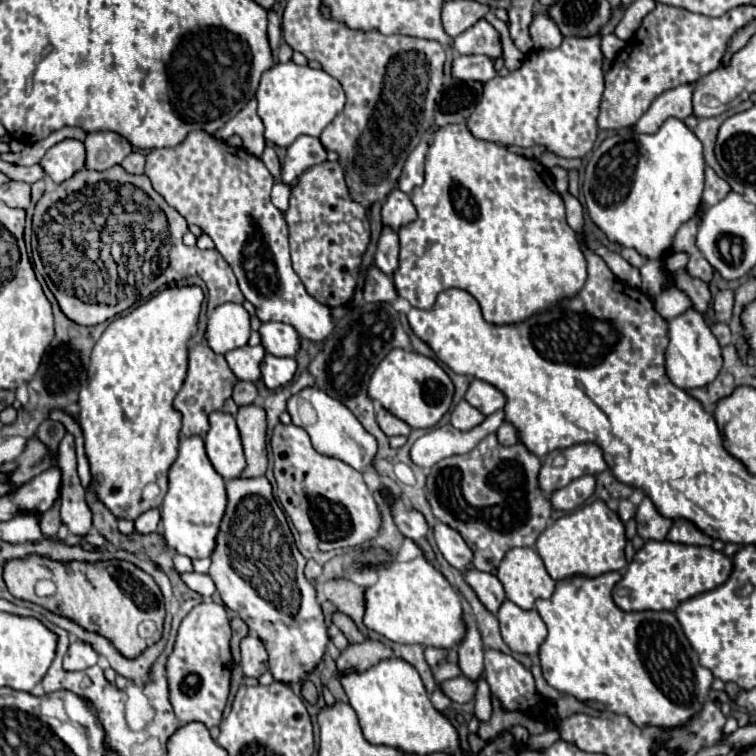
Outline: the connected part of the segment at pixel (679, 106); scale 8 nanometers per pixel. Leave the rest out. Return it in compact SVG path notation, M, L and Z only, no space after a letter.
M683 84L663 92L659 98L653 100L649 110L635 122L633 132L657 132L657 128L669 116L677 120L685 120L687 116L691 116L691 92L693 84Z

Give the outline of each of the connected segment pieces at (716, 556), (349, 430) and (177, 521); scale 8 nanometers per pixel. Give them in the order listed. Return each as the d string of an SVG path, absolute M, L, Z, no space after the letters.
M647 542L629 564L623 578L613 588L615 604L625 612L641 612L641 610L669 610L675 608L705 592L721 586L729 572L733 572L733 562L723 552L717 552L707 546L687 546L687 544L673 544L673 542Z
M305 388L305 390L299 392L299 396L305 398L305 400L309 400L309 402L313 404L313 408L315 408L315 412L317 412L317 422L315 422L313 426L305 426L305 424L301 422L299 412L297 412L297 398L293 396L293 398L287 402L287 410L289 410L289 414L291 414L293 424L303 426L303 428L307 430L307 434L311 436L311 442L313 442L315 450L319 450L319 452L323 452L323 454L327 454L327 456L335 456L335 458L343 460L345 464L353 466L355 470L363 472L363 468L365 468L367 464L371 464L371 460L373 460L373 456L375 456L375 452L377 452L377 442L375 442L375 438L373 438L369 432L363 430L363 426L359 424L359 420L357 420L339 400L327 396L323 390Z
M181 436L179 456L169 470L169 490L161 506L161 532L165 546L191 560L209 558L217 544L217 528L225 516L225 504L225 482L211 466L203 440L199 436Z

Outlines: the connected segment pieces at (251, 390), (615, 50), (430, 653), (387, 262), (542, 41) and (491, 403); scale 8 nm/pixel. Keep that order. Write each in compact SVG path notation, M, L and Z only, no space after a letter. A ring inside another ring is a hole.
M237 382L233 388L233 400L237 406L253 404L257 398L257 388L253 382Z
M605 34L605 36L603 36L603 40L601 40L603 56L605 56L605 58L609 58L609 60L613 60L613 58L623 50L623 46L625 46L625 42L623 42L623 40L619 40L615 34Z
M427 647L424 650L424 656L427 663L430 666L434 666L444 660L448 654L448 651L445 649L438 649L433 647Z
M383 230L379 246L377 246L377 254L375 254L375 266L387 274L393 276L393 272L397 272L397 264L399 264L399 238L393 230Z
M545 12L533 16L533 24L529 26L535 48L557 48L561 44L561 32Z
M473 380L465 392L465 400L475 406L481 414L489 416L505 406L505 396L491 384L483 380Z

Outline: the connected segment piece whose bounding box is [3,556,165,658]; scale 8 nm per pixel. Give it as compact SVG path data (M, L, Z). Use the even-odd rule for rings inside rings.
M25 556L9 560L9 564L5 564L3 578L15 598L41 604L51 612L75 620L87 630L103 634L127 658L139 656L161 636L165 618L161 590L147 572L141 572L141 568L125 560L99 560L93 564L71 560L69 564L61 564L59 560L49 560L49 556ZM39 580L51 580L57 586L57 592L53 596L37 596L35 584ZM145 622L155 624L155 632L149 638L139 634L139 624Z

